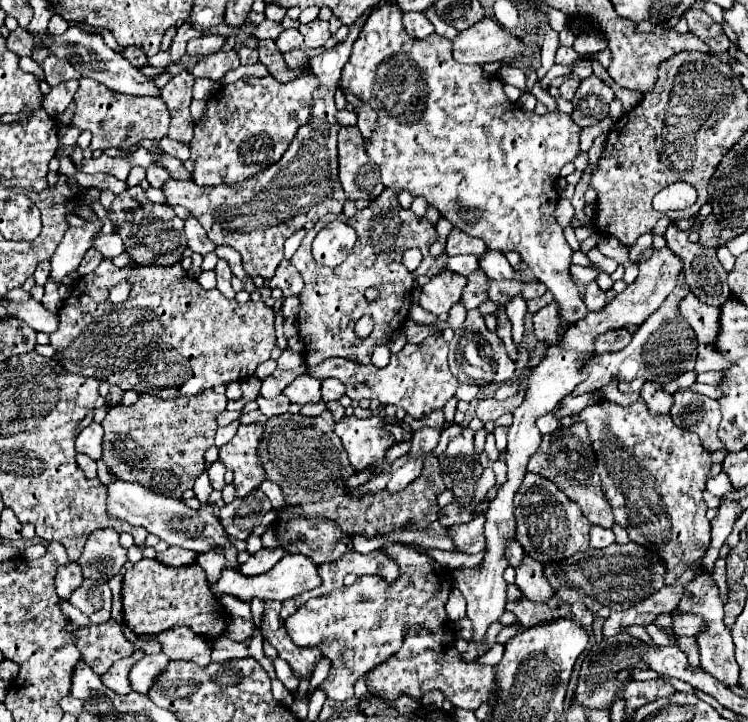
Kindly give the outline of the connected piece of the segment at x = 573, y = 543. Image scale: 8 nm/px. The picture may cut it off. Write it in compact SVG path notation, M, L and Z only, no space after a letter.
M527 473L519 493L515 495L515 515L517 515L517 541L523 545L525 553L543 565L563 561L583 549L589 549L589 529L591 523L583 517L583 511L573 503L555 483L541 475Z

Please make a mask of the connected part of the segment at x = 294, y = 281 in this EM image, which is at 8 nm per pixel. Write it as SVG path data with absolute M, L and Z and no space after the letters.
M283 259L281 265L277 267L277 273L271 279L269 287L271 289L277 289L279 287L283 291L283 297L299 295L301 289L303 289L303 277L299 275L299 271L287 259Z

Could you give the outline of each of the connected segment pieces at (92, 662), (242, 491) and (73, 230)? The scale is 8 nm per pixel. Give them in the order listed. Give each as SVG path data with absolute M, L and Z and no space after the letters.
M111 619L103 625L89 625L75 629L75 645L81 651L81 659L97 673L103 675L115 661L135 653L133 641L123 633L123 623Z
M239 425L237 435L219 449L219 461L235 475L235 497L247 497L267 479L257 453L261 439L263 425Z
M87 221L83 227L69 227L57 251L51 257L51 279L61 281L67 273L75 271L83 255L91 249L95 235L101 231L103 221Z

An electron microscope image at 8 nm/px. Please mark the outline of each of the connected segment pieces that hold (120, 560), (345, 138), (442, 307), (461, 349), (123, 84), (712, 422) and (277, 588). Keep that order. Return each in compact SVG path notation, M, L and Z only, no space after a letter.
M99 529L89 535L81 557L77 559L85 579L109 581L113 575L121 573L127 561L127 549L119 543L119 533L115 529Z
M357 127L339 129L339 181L347 193L347 199L373 201L385 189L381 175L373 169L361 169L369 165L365 153L365 141Z
M441 271L435 277L431 277L431 281L421 289L419 305L427 313L439 317L461 299L461 291L465 285L467 277L457 275L453 271Z
M479 309L467 311L467 319L461 325L463 331L455 331L453 341L449 343L449 369L459 379L459 383L473 385L491 385L491 383L509 383L517 367L505 351L503 341L497 333L491 333L483 321Z
M69 27L59 37L53 37L53 35L45 33L43 41L51 49L51 55L57 55L57 57L67 59L83 77L91 77L91 79L103 83L105 87L109 87L111 91L127 93L127 95L135 95L135 97L143 97L143 95L151 95L151 97L155 95L157 97L157 95L161 95L159 87L151 79L147 79L137 67L133 67L123 55L115 53L113 49L109 49L105 45L105 41L101 39L101 35L85 33L79 27Z
M691 389L675 393L675 403L671 407L671 417L681 429L697 427L703 447L707 451L725 451L723 443L717 437L717 427L721 421L719 403L705 395L699 395Z
M287 553L271 571L259 575L259 577L247 577L243 573L239 573L237 569L225 569L221 579L213 585L209 585L211 593L215 593L215 597L225 597L225 595L231 595L231 597L237 597L239 601L251 601L255 597L259 599L273 599L273 601L285 601L285 599L291 599L291 597L297 597L299 593L303 591L309 591L309 589L315 589L321 585L321 577L317 575L317 565L307 559L305 555L291 555Z

